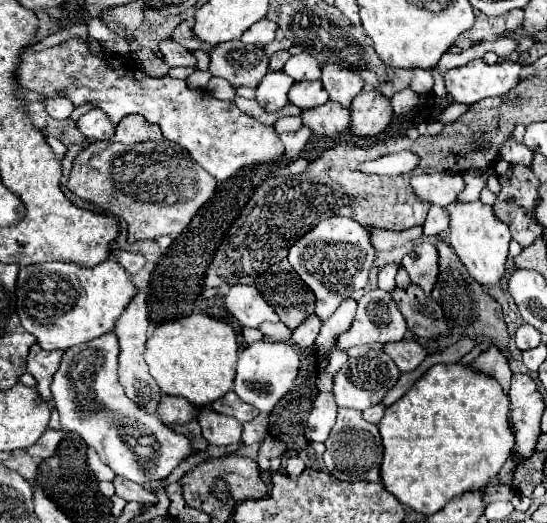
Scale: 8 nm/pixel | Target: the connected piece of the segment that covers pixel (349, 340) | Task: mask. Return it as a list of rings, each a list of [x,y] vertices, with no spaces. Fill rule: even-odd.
[[[368,291],[360,297],[356,317],[346,333],[340,335],[348,347],[400,341],[406,335],[406,321],[388,291]]]

